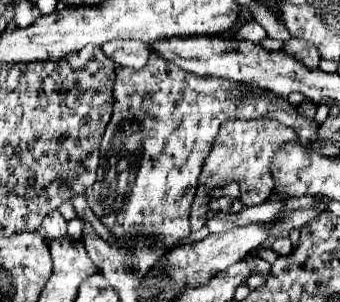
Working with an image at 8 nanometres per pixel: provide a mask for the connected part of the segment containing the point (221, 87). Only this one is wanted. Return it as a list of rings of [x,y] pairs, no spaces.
[[[151,53],[143,69],[135,71],[135,69],[119,67],[115,73],[117,77],[113,85],[115,89],[113,117],[101,139],[101,161],[99,161],[97,181],[93,183],[91,191],[87,191],[87,203],[113,235],[111,243],[133,251],[133,263],[129,263],[127,269],[135,277],[143,277],[149,271],[149,267],[157,263],[159,255],[163,255],[171,247],[177,247],[181,241],[189,239],[191,235],[189,207],[195,197],[197,179],[199,179],[203,161],[211,151],[211,143],[219,133],[219,125],[223,121],[267,117],[295,129],[303,143],[317,141],[319,125],[311,119],[301,117],[297,111],[297,105],[277,103],[279,99],[275,97],[239,93],[237,83],[217,79],[217,77],[197,77],[161,59],[155,53]]]

